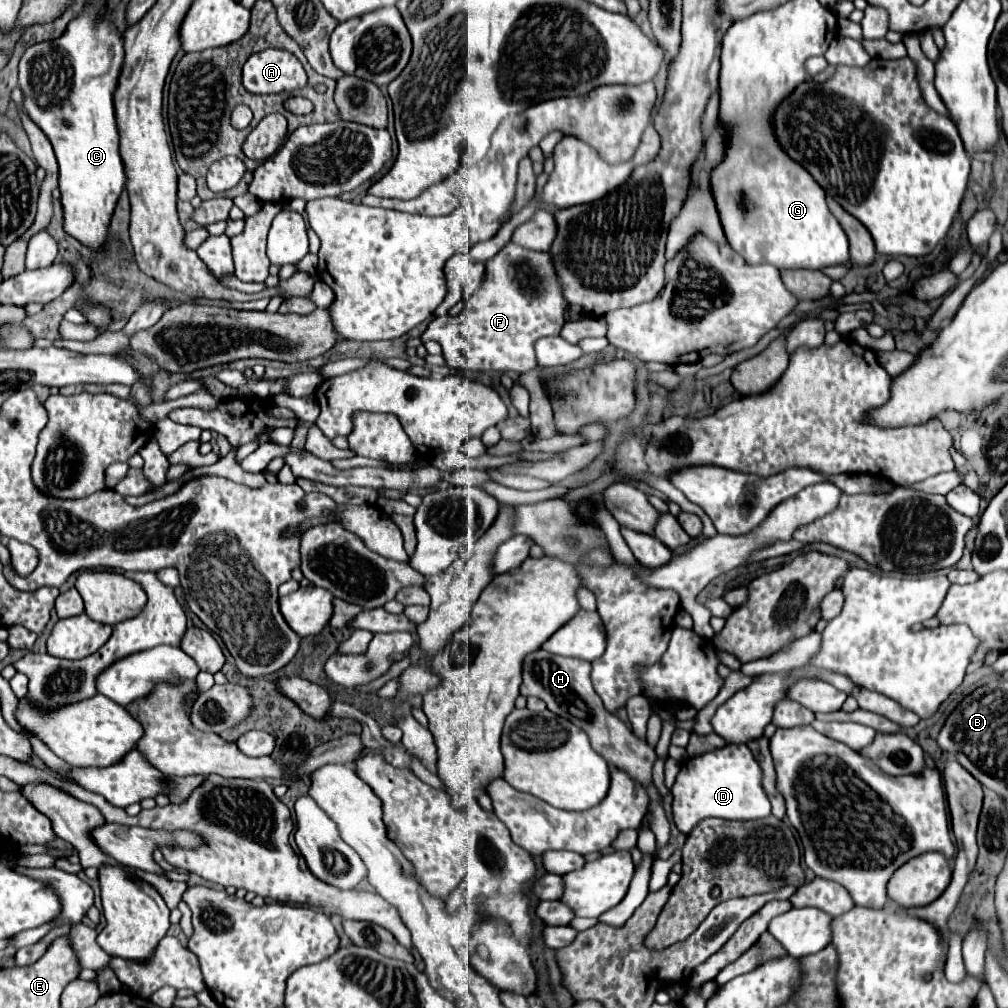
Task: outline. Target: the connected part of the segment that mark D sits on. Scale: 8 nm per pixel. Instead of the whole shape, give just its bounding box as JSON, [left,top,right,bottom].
[671,743,771,835]

